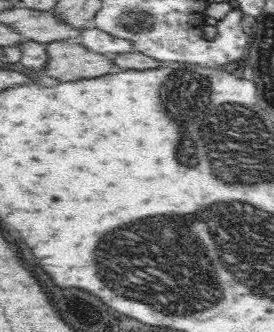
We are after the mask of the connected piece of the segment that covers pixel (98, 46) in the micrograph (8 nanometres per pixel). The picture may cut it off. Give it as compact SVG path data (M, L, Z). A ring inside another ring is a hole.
M92 24L85 27L79 35L81 36L81 43L95 52L123 54L134 50L131 39L117 37Z

